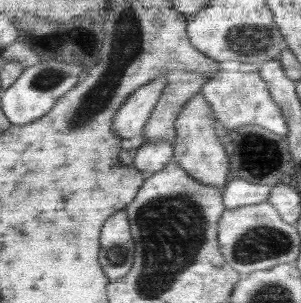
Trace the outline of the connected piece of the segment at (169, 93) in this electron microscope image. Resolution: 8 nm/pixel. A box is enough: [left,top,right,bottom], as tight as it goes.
[142,70,207,141]

